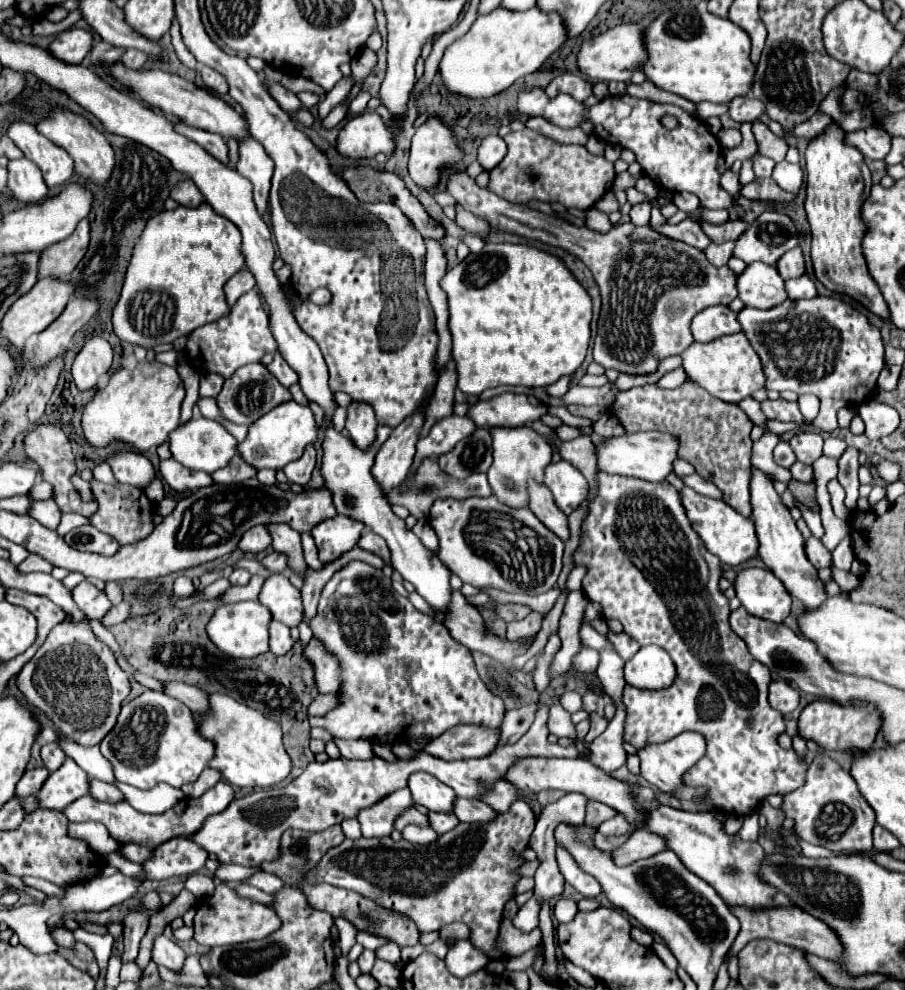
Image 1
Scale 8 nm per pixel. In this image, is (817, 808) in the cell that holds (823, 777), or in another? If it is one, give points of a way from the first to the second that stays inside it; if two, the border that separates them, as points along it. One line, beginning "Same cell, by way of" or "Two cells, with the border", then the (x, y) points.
Same cell, by way of (806, 798)

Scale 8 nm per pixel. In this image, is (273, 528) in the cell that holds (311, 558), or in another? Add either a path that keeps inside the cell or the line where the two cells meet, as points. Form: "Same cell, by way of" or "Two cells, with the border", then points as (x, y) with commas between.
Two cells, with the border (301, 534), (303, 556), (305, 562), (307, 563), (307, 566)

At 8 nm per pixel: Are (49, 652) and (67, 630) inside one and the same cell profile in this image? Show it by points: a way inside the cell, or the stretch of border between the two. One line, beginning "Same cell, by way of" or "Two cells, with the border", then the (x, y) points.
Same cell, by way of (59, 639)

